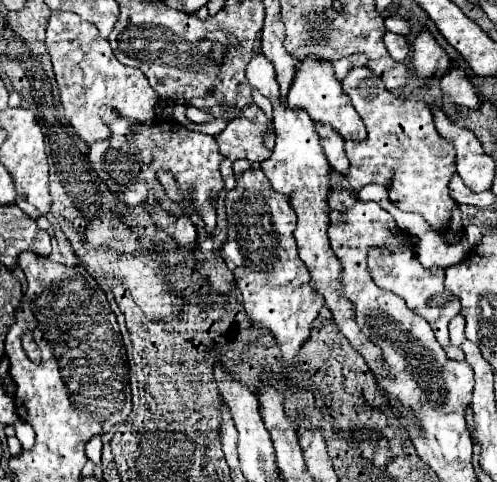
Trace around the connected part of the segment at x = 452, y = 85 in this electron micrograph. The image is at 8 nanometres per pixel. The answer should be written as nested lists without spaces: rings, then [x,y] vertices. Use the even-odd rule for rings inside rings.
[[[453,68],[447,74],[443,74],[439,84],[441,84],[441,94],[447,94],[453,100],[453,104],[465,106],[465,108],[471,108],[471,110],[479,108],[477,92],[471,86],[471,82],[465,78],[465,72]]]

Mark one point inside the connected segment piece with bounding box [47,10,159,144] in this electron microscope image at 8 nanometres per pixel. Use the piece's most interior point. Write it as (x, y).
(89, 76)

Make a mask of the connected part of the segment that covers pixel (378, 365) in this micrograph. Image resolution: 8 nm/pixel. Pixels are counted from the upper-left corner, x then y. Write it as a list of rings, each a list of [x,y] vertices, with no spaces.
[[[261,52],[251,58],[251,64],[247,64],[245,76],[251,82],[251,86],[257,88],[263,96],[267,96],[271,100],[271,104],[273,104],[275,148],[273,148],[273,154],[267,160],[261,162],[261,170],[271,180],[271,186],[291,200],[291,208],[297,214],[297,228],[295,228],[293,236],[297,240],[299,258],[305,262],[305,266],[309,268],[309,274],[311,274],[309,286],[323,296],[325,306],[331,310],[333,320],[335,320],[339,332],[365,358],[367,366],[371,368],[371,372],[373,372],[373,376],[377,380],[377,388],[379,388],[381,396],[389,402],[389,396],[387,396],[385,388],[379,384],[379,380],[391,378],[391,374],[383,366],[381,350],[375,344],[371,344],[363,336],[363,332],[359,332],[359,326],[355,324],[353,304],[347,298],[343,298],[343,294],[339,292],[339,270],[341,270],[341,264],[339,264],[335,252],[331,250],[329,236],[327,236],[327,228],[329,228],[329,204],[327,202],[329,202],[329,192],[331,192],[331,182],[329,182],[331,166],[327,164],[327,158],[323,154],[323,148],[321,148],[321,142],[319,142],[319,134],[315,130],[315,122],[303,110],[289,110],[281,102],[279,86],[277,86],[275,72],[273,72],[273,64]]]

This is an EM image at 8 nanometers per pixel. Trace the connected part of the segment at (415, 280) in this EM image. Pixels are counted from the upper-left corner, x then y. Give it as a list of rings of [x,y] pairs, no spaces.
[[[407,238],[407,248],[405,248],[403,252],[397,252],[397,254],[391,254],[391,252],[387,252],[387,250],[371,248],[371,252],[369,252],[369,270],[371,270],[371,276],[373,276],[373,280],[375,280],[375,284],[377,284],[379,288],[391,290],[391,292],[395,292],[397,296],[401,296],[401,298],[407,302],[409,308],[415,308],[415,310],[419,312],[419,316],[423,316],[423,318],[431,324],[431,328],[433,328],[433,332],[435,332],[435,336],[437,336],[437,342],[443,346],[445,354],[447,354],[451,360],[465,360],[463,350],[459,350],[457,346],[453,346],[453,344],[449,342],[449,336],[447,336],[449,320],[451,320],[455,314],[459,314],[461,304],[459,304],[459,300],[455,298],[455,300],[451,300],[451,304],[433,306],[433,308],[429,306],[429,298],[445,290],[445,286],[443,286],[445,270],[441,270],[441,268],[425,270],[425,268],[419,264],[419,260],[415,258],[415,250],[413,250],[415,244],[413,244],[413,246],[411,246],[411,244],[413,244],[413,240]]]

